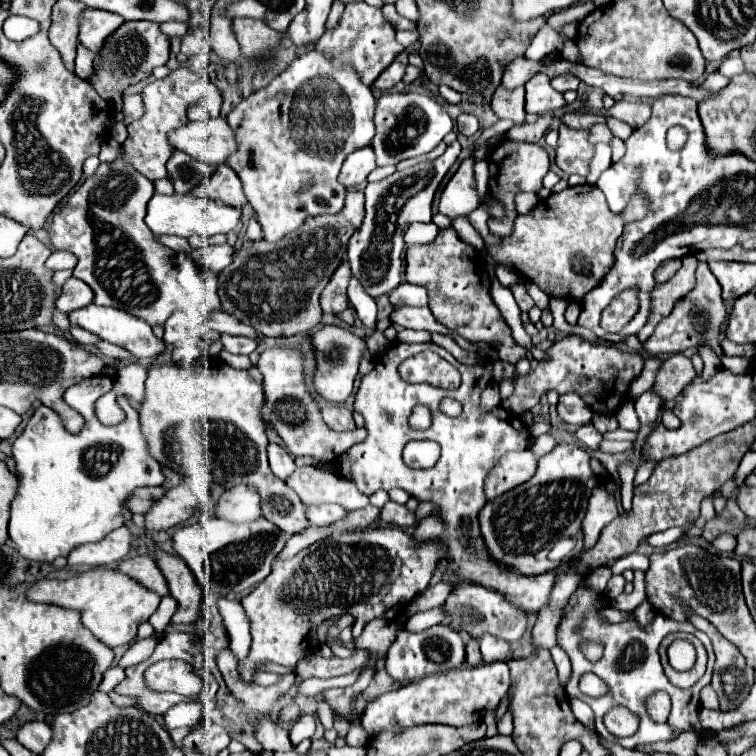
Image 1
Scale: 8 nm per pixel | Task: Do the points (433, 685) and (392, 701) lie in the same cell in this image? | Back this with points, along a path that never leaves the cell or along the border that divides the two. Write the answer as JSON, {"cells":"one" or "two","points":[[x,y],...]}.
{"cells":"one","points":[[413,694]]}

